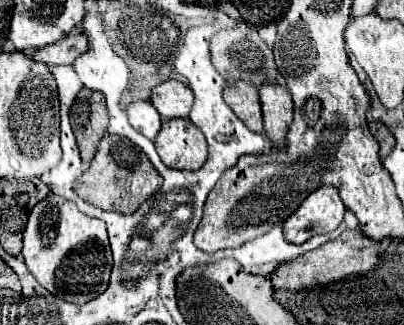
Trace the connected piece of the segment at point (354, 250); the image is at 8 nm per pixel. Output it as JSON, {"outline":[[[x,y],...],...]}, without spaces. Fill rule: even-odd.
{"outline":[[[360,228],[358,230],[346,230],[342,232],[336,240],[326,242],[324,246],[306,252],[304,256],[284,262],[272,276],[272,286],[274,288],[286,288],[286,290],[313,289],[319,285],[329,284],[334,280],[342,280],[350,274],[366,274],[374,270],[380,264],[380,242],[370,240]]]}

